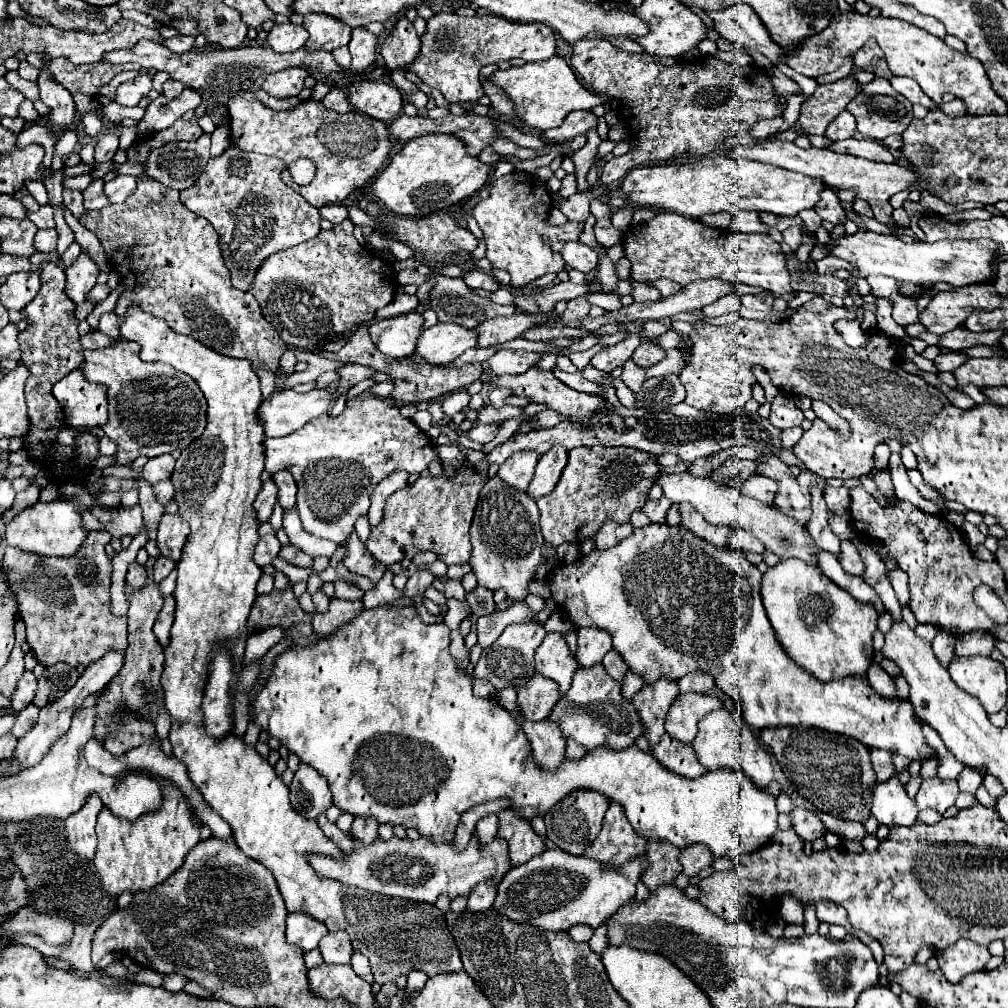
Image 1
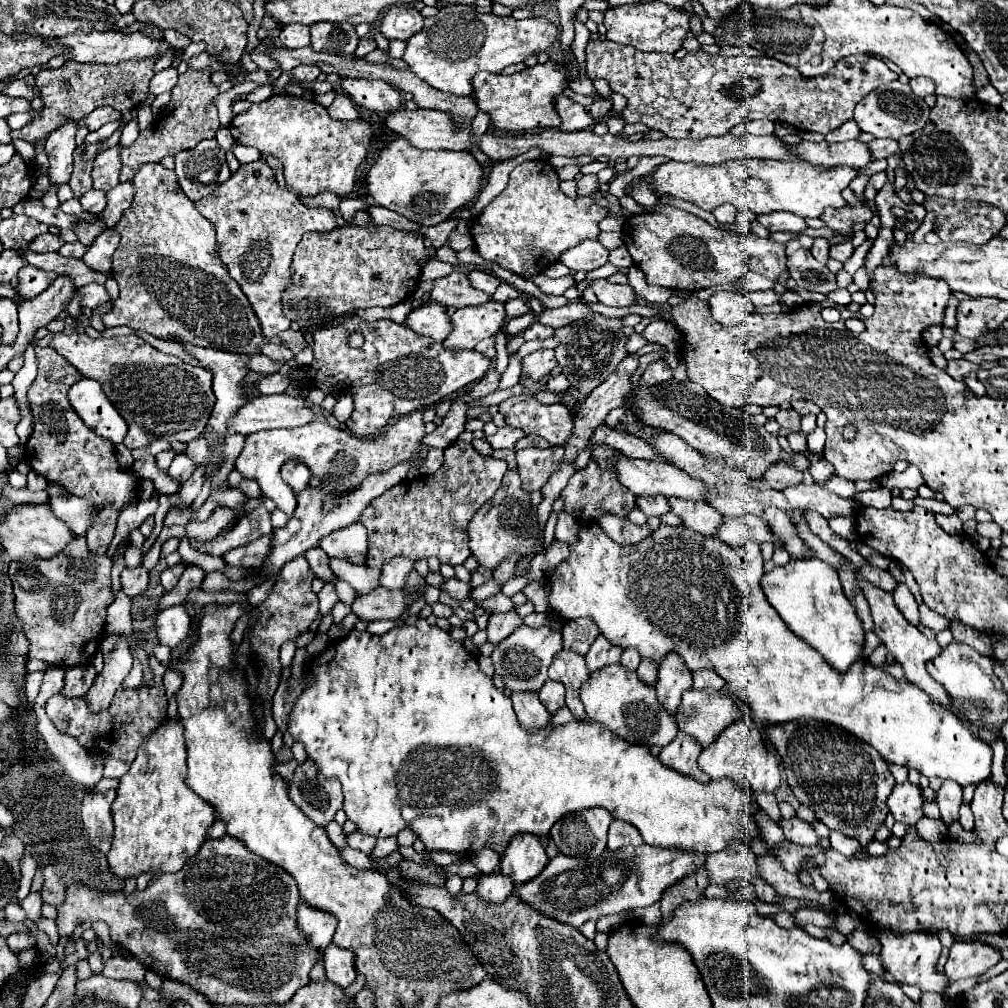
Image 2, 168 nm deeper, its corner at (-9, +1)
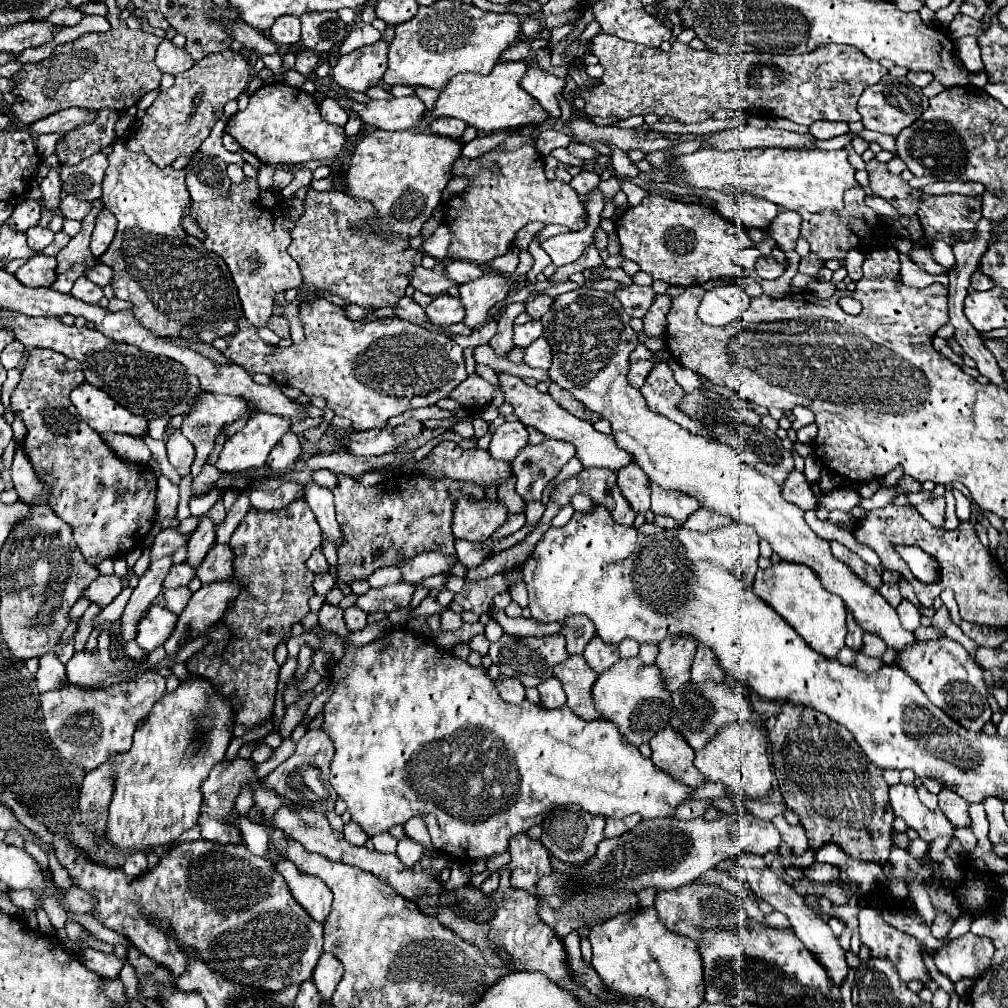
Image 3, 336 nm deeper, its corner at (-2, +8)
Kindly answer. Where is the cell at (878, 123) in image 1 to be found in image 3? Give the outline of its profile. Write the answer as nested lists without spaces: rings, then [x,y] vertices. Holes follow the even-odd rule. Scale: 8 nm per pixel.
[[[886,76],[878,84],[868,86],[858,100],[858,112],[862,116],[864,126],[868,130],[876,130],[890,136],[898,136],[900,130],[914,124],[926,108],[928,108],[928,98],[924,96],[922,88],[910,84],[908,78],[892,78],[892,76]]]

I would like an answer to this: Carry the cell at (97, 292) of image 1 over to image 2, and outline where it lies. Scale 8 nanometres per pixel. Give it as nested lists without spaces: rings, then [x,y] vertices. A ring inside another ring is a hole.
[[[93,283],[93,285],[87,285],[81,289],[83,291],[83,307],[89,307],[89,309],[95,309],[107,301],[111,301],[105,285],[99,285],[99,283]]]

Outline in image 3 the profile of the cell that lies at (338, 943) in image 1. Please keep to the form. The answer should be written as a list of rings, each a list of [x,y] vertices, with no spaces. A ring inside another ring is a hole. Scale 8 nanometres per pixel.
[[[324,954],[320,958],[320,964],[316,966],[316,972],[314,972],[312,980],[314,980],[320,996],[326,1002],[332,1000],[332,994],[336,992],[336,986],[340,982],[340,978],[342,978],[342,964],[340,964],[340,960],[332,958],[330,954]]]

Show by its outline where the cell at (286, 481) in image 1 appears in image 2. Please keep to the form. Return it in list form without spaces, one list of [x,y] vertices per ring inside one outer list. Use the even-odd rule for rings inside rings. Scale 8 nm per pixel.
[[[295,461],[295,463],[285,463],[281,475],[283,475],[283,479],[291,485],[291,489],[293,489],[295,495],[299,495],[303,489],[309,487],[309,477],[311,477],[311,473],[309,473],[309,469],[305,467],[305,463],[299,463],[299,461]]]

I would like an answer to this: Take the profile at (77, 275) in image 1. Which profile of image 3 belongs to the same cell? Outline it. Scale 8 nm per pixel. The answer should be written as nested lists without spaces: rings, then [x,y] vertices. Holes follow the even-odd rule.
[[[102,208],[100,214],[96,216],[96,226],[92,232],[92,242],[90,248],[94,252],[94,256],[102,256],[106,252],[106,248],[110,246],[114,232],[116,232],[116,216],[112,212],[108,212],[108,208]]]

